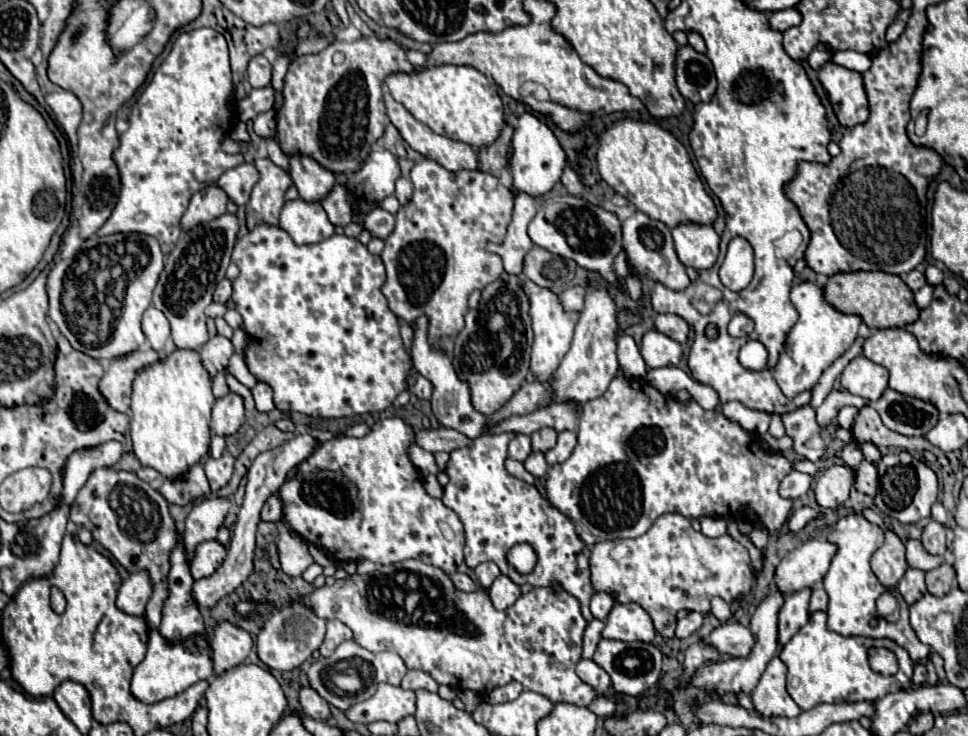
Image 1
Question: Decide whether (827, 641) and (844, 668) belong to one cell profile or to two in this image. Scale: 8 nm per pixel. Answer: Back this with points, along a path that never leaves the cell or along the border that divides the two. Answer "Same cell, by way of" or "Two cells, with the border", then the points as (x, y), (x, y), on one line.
Same cell, by way of (835, 653)

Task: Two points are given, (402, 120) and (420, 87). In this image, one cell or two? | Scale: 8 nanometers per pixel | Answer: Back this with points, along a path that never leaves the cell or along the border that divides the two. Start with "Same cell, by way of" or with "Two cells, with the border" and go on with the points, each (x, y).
Two cells, with the border (385, 86), (399, 104), (403, 104), (419, 122), (429, 126), (433, 132), (441, 134), (441, 136), (447, 136), (451, 140), (464, 142), (478, 149)

